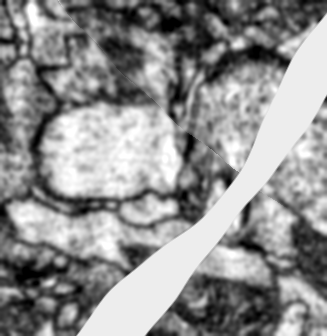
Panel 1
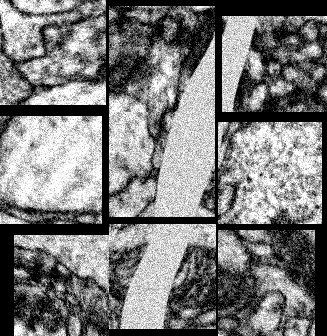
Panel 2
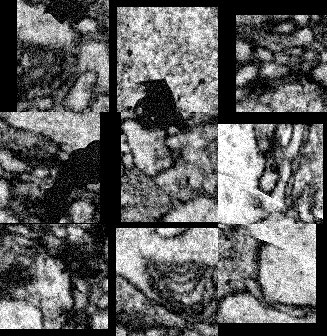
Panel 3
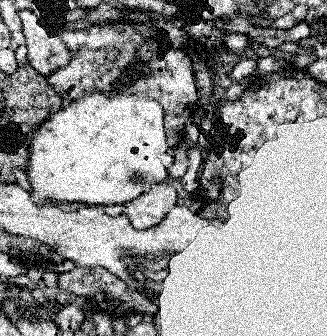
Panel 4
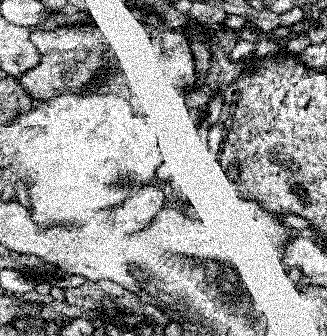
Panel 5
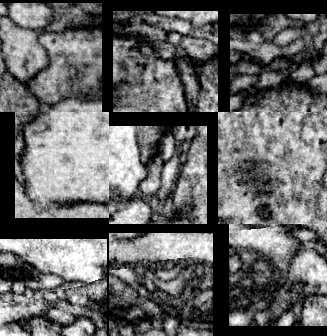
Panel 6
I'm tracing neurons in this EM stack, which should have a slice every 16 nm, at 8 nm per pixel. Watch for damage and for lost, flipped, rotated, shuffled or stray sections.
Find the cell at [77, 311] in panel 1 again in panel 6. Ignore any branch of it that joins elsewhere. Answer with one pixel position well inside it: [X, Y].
[78, 335]

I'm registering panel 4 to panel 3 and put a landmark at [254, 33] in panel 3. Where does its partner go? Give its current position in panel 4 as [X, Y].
[249, 27]

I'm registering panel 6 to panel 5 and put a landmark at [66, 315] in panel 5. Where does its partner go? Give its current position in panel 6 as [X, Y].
[70, 314]

